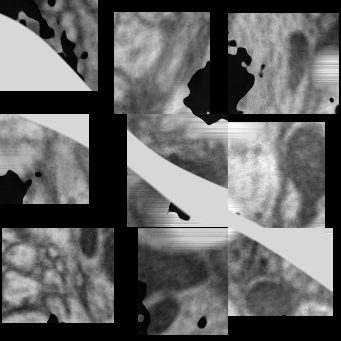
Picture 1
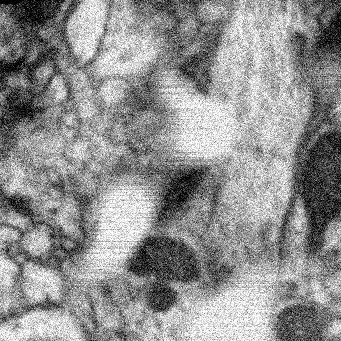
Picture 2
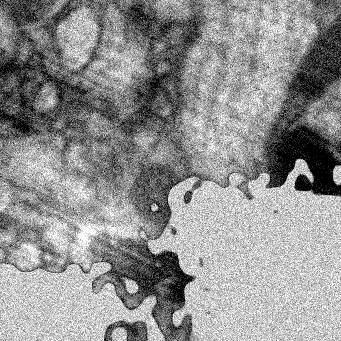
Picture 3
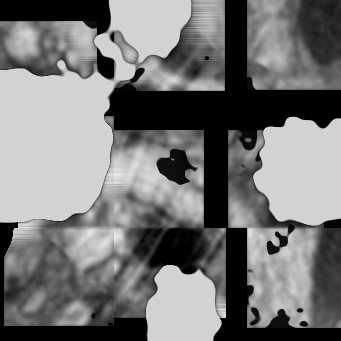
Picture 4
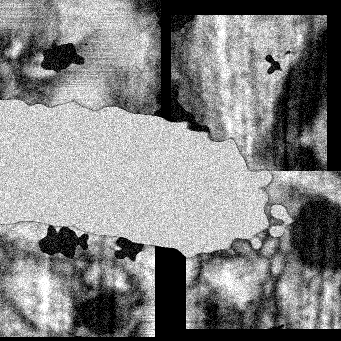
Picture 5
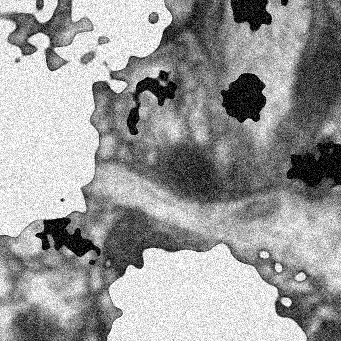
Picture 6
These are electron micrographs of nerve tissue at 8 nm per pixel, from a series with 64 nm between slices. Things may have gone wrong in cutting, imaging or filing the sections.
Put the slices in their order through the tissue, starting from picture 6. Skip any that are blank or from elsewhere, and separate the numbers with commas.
6, 5, 4, 3, 2, 1

